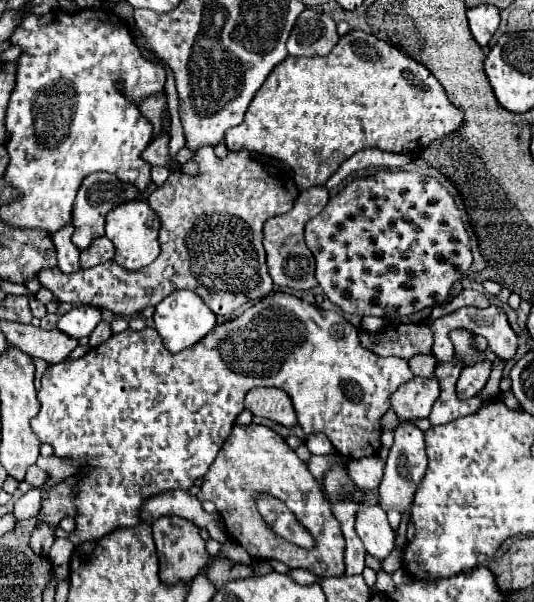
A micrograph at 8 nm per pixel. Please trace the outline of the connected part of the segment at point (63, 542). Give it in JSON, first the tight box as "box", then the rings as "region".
{"box":[48,538,75,565],"region":[[[55,538],[48,558],[53,565],[68,563],[75,551],[75,545],[68,538]]]}

